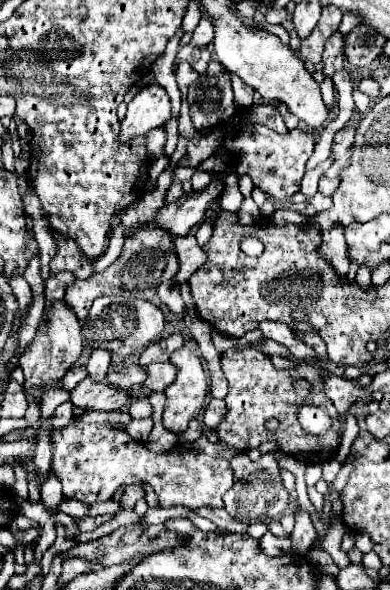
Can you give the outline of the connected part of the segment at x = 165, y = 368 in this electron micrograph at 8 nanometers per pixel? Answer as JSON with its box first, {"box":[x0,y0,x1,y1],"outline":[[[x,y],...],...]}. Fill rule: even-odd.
{"box":[144,361,176,391],"outline":[[[170,361],[166,363],[152,363],[148,365],[148,381],[144,381],[144,385],[148,389],[154,389],[154,391],[164,391],[174,379],[176,379],[176,365],[172,365]]]}

